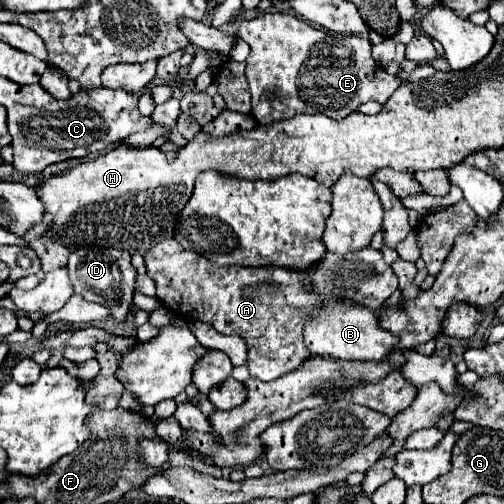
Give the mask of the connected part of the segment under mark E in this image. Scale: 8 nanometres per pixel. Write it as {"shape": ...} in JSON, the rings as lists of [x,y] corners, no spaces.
{"shape":[[[265,13],[261,17],[243,21],[239,25],[237,37],[251,47],[251,53],[245,61],[245,75],[251,89],[251,115],[263,125],[291,119],[297,113],[323,113],[331,119],[343,119],[353,113],[361,103],[377,101],[383,105],[399,87],[399,83],[407,83],[403,79],[397,79],[395,75],[389,75],[381,65],[373,61],[369,39],[315,29],[303,19],[289,13]]]}

